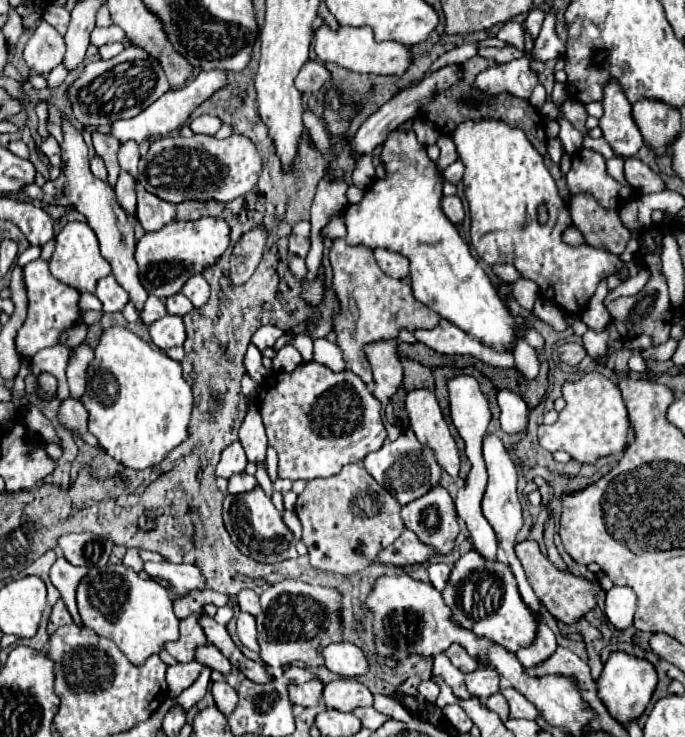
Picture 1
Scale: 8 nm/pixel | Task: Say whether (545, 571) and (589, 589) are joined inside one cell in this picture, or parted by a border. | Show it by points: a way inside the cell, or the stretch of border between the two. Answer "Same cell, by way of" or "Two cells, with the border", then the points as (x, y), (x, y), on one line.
Same cell, by way of (567, 579)

